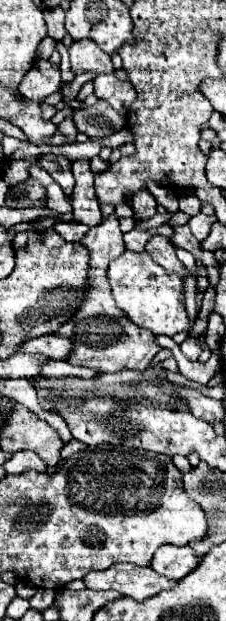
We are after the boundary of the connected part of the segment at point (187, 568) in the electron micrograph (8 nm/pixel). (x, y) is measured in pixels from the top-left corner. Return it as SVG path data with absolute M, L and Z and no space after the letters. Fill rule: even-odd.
M173 544L161 546L161 548L153 554L153 560L151 560L151 568L153 568L155 572L159 572L161 576L171 578L171 580L181 580L181 578L187 576L197 564L199 564L199 558L197 558L197 554L195 554L189 546L177 548L177 546L173 546Z

